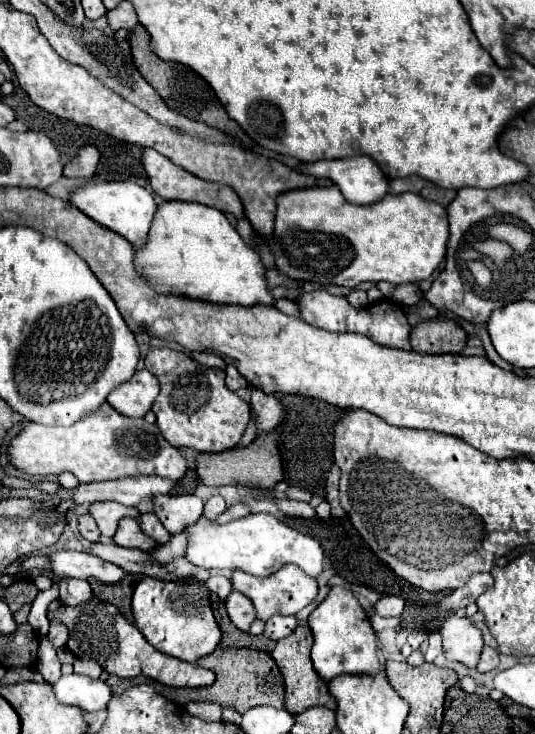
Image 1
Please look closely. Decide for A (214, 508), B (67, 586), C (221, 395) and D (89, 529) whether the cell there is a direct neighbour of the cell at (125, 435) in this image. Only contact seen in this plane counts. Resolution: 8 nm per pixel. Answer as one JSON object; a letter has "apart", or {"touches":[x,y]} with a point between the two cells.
{"A":"apart","B":"apart","C":{"touches":[164,437]},"D":"apart"}

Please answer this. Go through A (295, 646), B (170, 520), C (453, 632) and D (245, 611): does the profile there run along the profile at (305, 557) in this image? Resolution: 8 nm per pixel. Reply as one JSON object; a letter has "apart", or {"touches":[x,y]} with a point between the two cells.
{"A":"apart","B":{"touches":[191,523]},"C":"apart","D":"apart"}

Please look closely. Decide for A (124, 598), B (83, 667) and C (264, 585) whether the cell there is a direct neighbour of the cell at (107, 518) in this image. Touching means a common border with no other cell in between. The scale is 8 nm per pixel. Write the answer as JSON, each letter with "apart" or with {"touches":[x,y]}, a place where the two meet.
{"A":"apart","B":"apart","C":"apart"}

